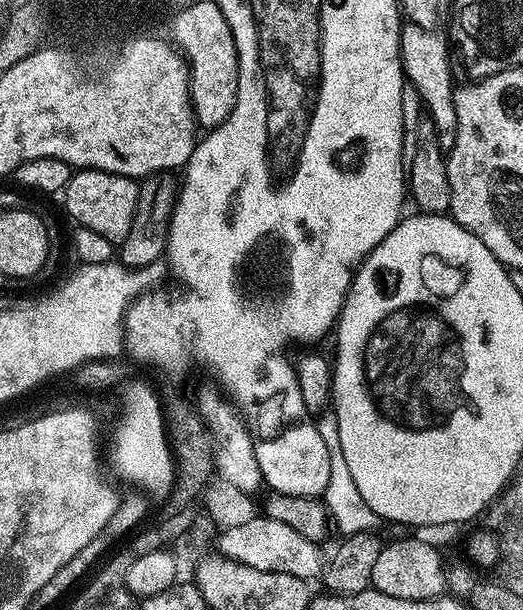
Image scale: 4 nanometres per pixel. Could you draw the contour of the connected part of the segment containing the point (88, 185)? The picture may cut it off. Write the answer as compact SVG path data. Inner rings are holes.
M82 168L73 171L70 182L63 190L62 199L64 199L64 208L68 211L69 218L77 220L75 223L79 227L95 230L96 233L102 234L102 238L110 238L114 242L119 242L126 238L126 234L130 234L134 226L134 212L138 210L139 193L140 184L131 176L114 174L97 168Z

